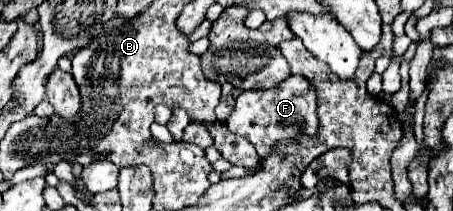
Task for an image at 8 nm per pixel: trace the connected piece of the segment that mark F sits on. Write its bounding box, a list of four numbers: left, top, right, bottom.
[228,75,318,159]

